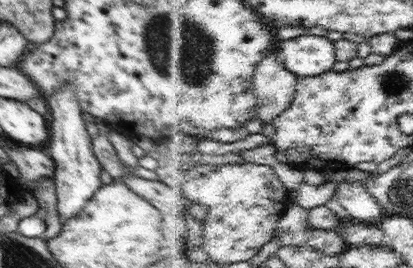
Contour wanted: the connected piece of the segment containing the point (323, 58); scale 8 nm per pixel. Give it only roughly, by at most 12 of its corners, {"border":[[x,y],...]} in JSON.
{"border":[[310,33],[277,50],[300,78],[324,75],[339,61],[336,41]]}

